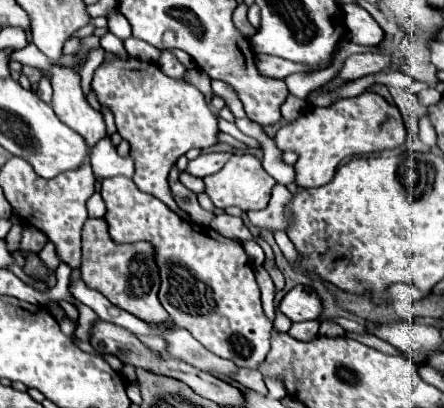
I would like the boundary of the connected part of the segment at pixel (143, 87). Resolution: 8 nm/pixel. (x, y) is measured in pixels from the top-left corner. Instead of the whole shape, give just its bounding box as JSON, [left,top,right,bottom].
[91,56,219,221]

